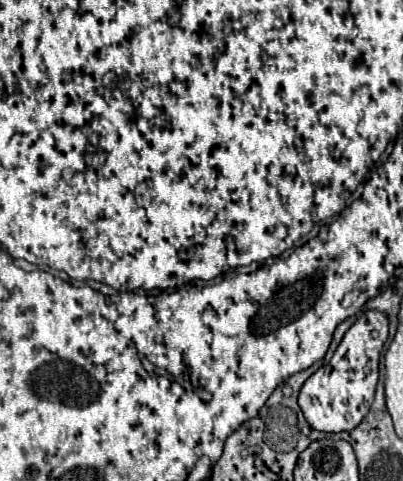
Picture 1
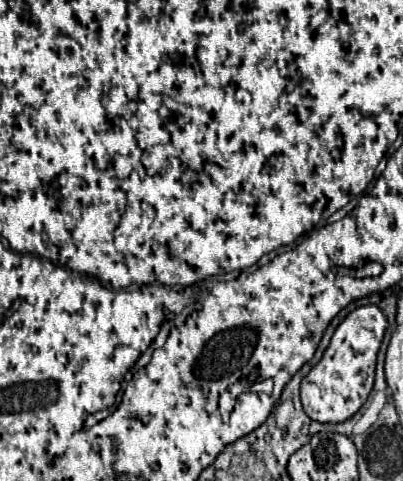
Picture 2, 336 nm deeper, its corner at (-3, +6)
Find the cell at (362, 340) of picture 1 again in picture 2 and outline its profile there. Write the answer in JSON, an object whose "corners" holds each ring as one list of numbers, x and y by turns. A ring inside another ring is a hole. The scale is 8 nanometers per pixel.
{"corners":[[375,305,357,307,343,319,343,323,335,329,321,361,301,383,303,409,311,419,319,423,343,423,363,407,373,389,375,361,385,329,387,319]]}

